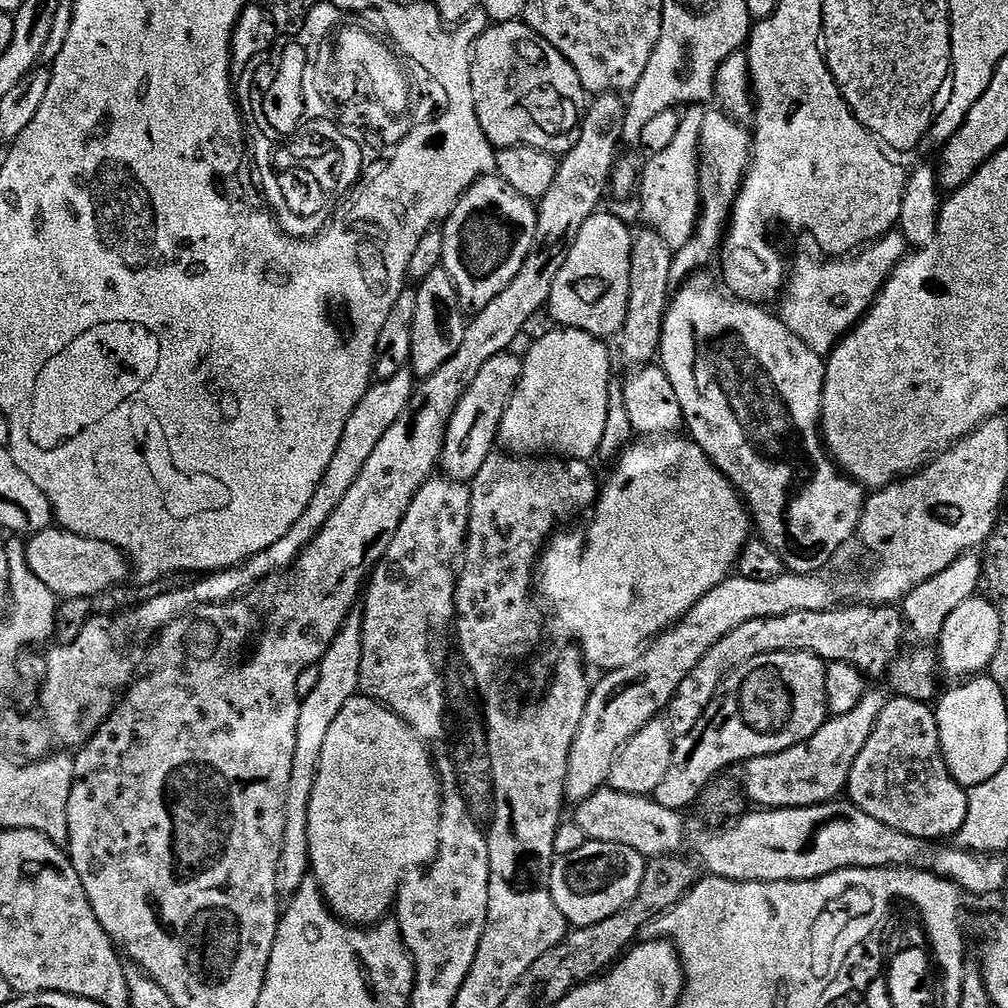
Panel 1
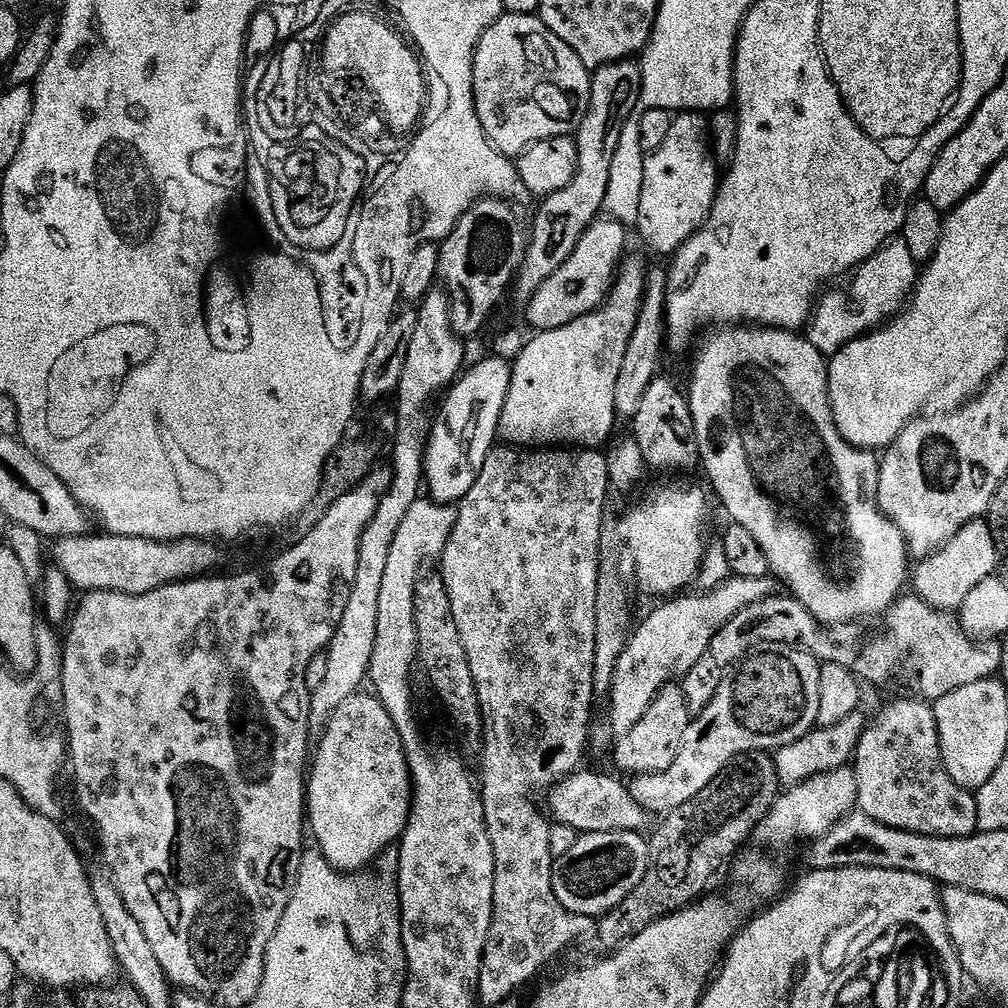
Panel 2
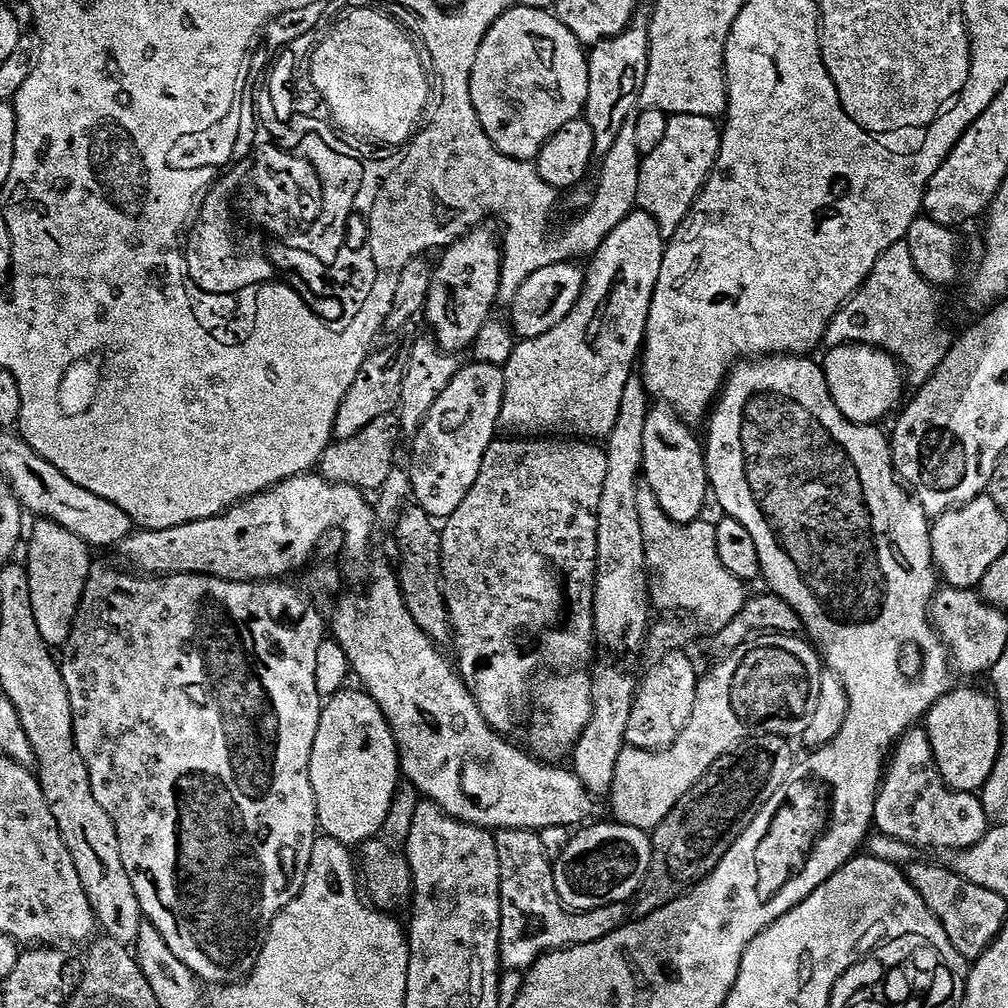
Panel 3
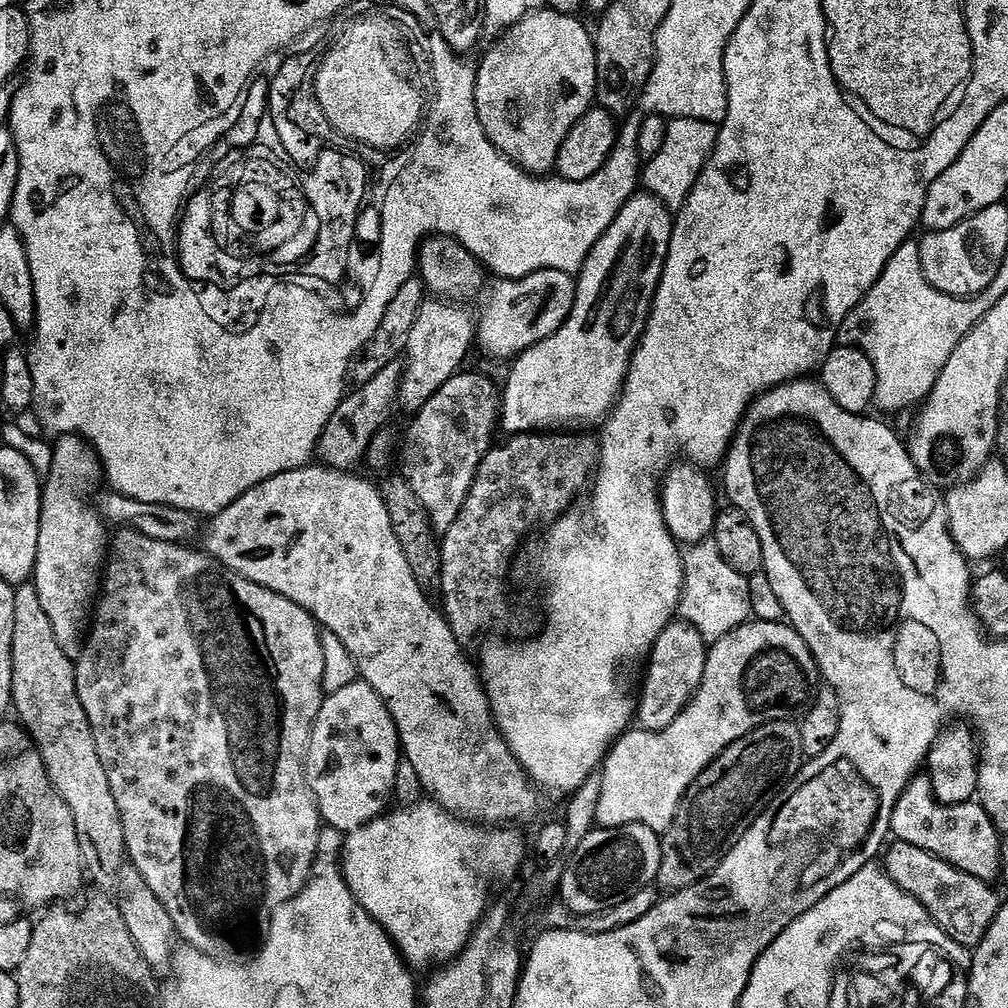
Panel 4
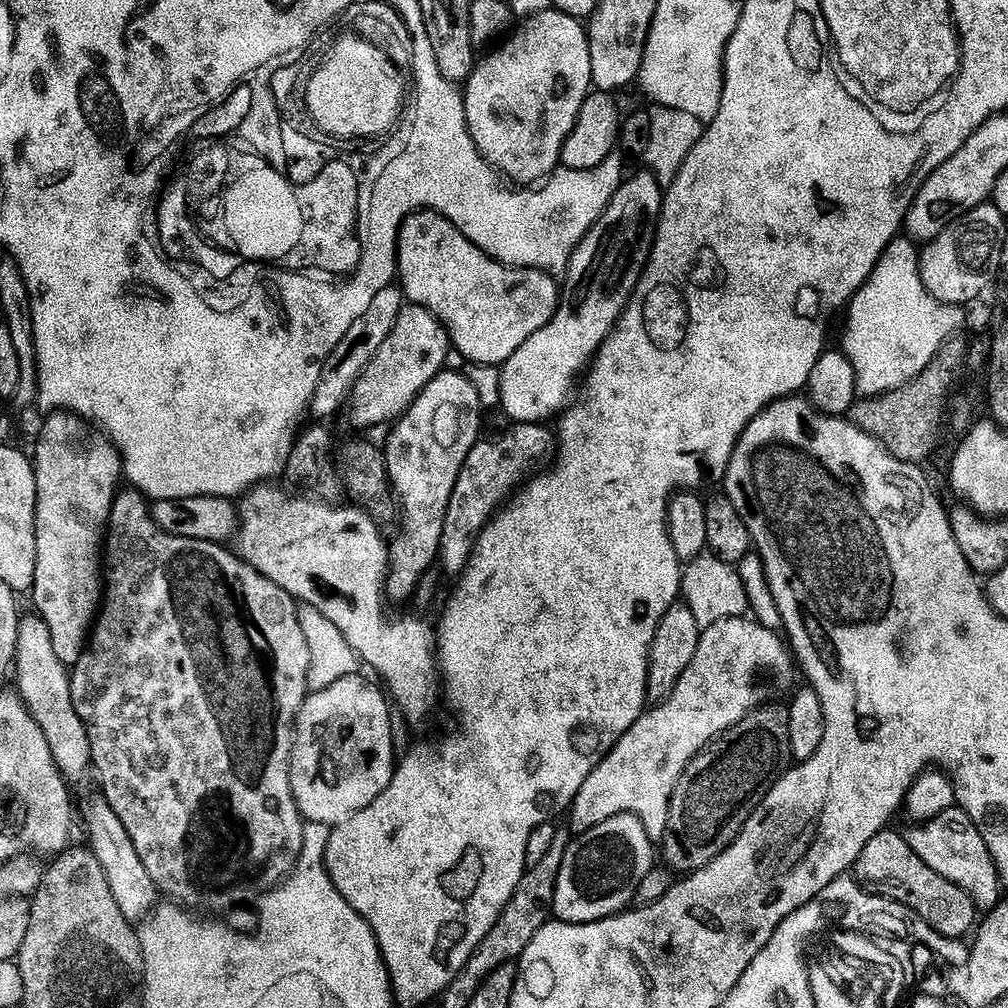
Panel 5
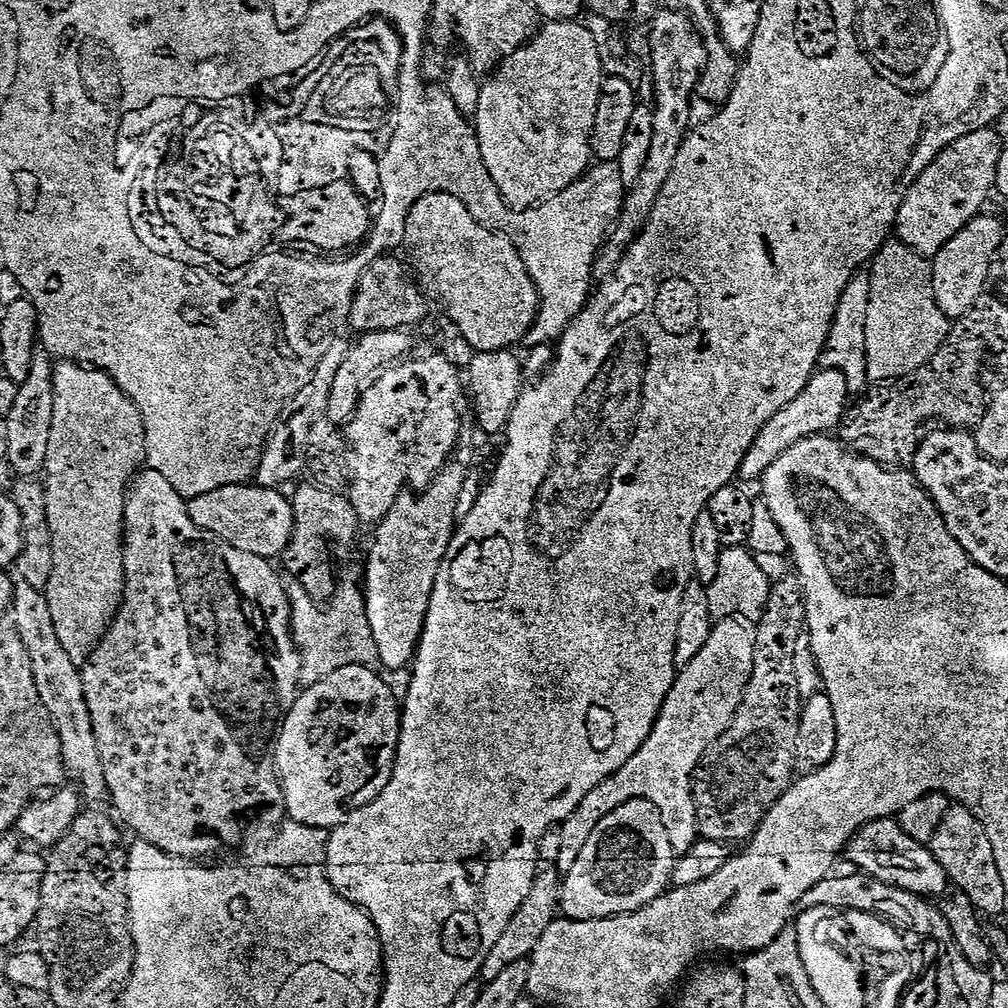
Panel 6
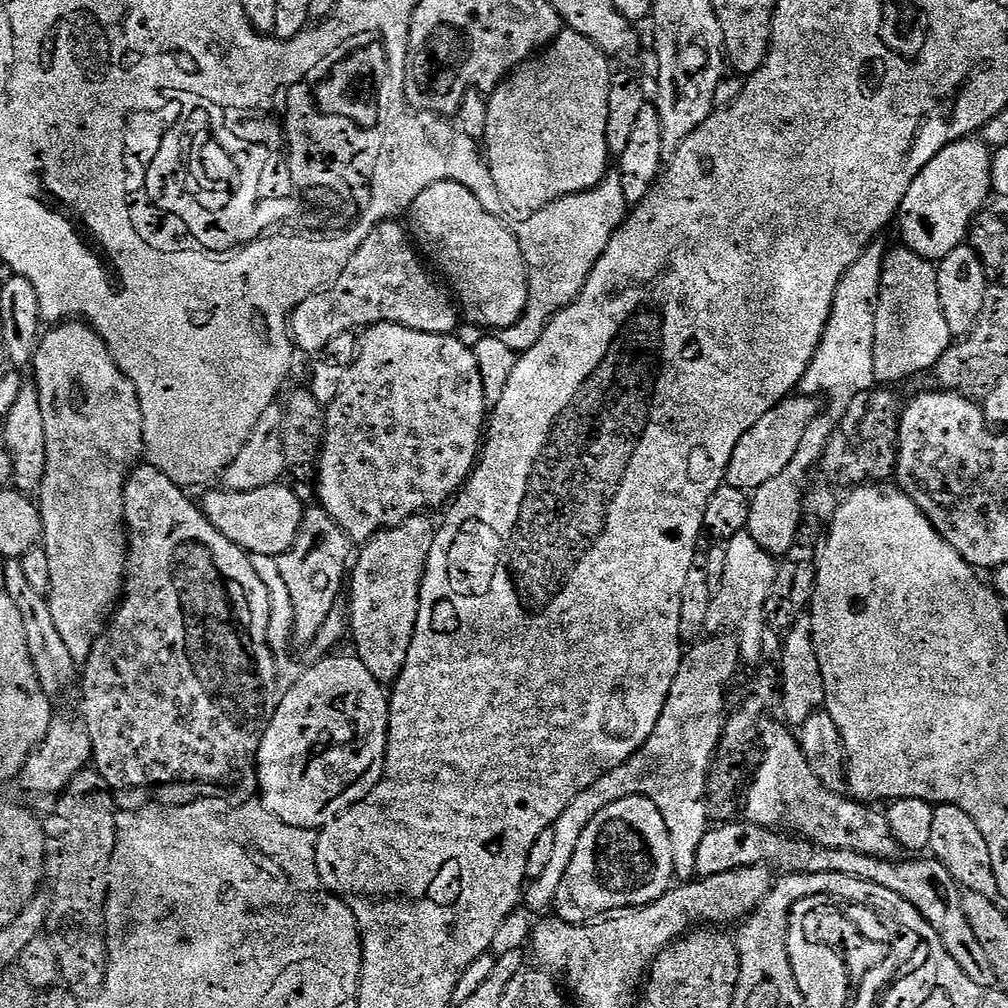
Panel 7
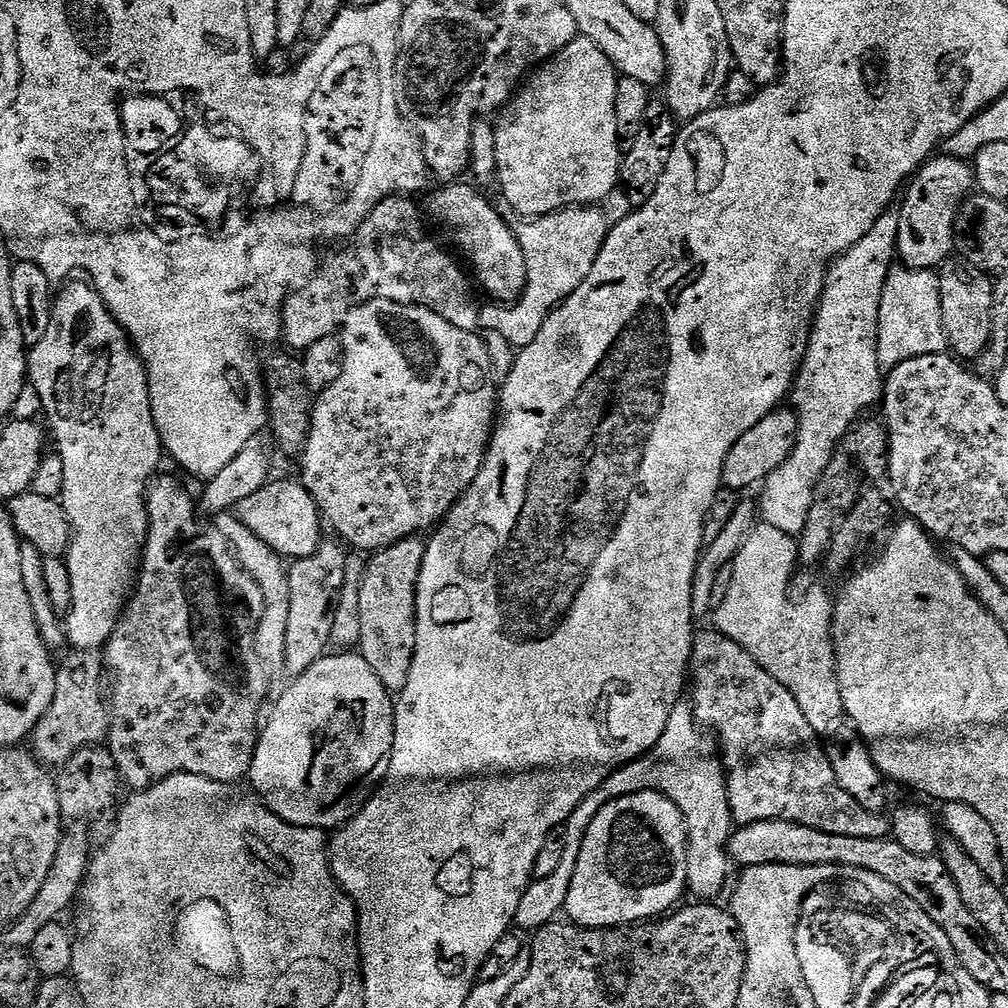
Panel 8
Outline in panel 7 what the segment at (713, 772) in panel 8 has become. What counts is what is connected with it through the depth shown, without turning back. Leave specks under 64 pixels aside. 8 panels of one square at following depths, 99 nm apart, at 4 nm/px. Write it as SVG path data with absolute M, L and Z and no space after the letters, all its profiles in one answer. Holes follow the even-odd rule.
M722 634L703 639L691 648L693 649L689 653L687 651L680 659L678 674L675 675L674 685L671 687L666 706L663 707L662 714L659 716L658 726L655 727L647 742L626 763L608 772L598 782L583 791L554 823L552 827L554 852L552 852L552 858L546 867L548 880L556 880L556 876L560 876L560 872L566 874L567 870L564 868L564 864L570 864L573 861L574 850L577 849L586 827L606 806L636 795L644 796L658 806L659 812L667 824L667 829L670 830L671 844L674 846L676 876L688 878L693 875L698 848L701 846L712 820L711 805L708 803L708 776L724 736L724 731L720 728L720 722L722 722L720 713L722 688L720 688L720 684L724 684L728 680L730 672L734 670L734 662L740 659L740 646L735 637Z

